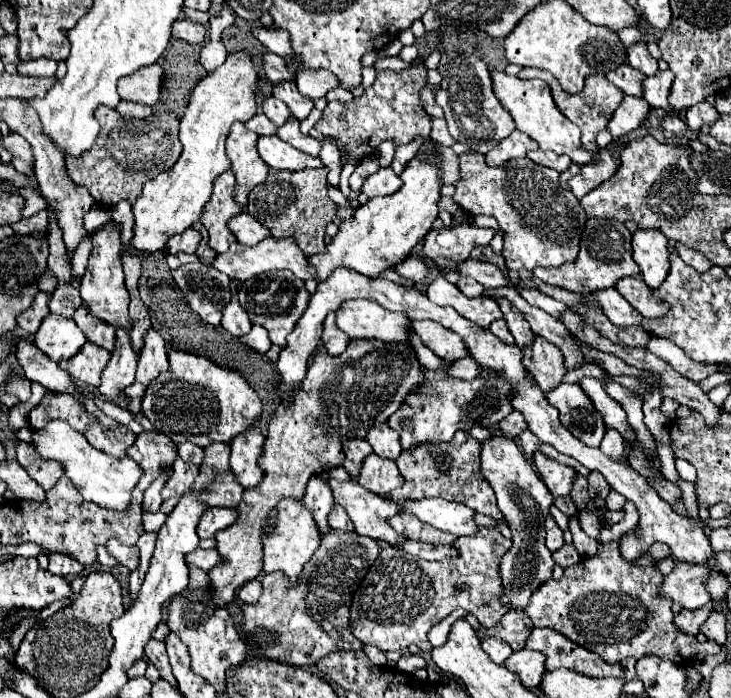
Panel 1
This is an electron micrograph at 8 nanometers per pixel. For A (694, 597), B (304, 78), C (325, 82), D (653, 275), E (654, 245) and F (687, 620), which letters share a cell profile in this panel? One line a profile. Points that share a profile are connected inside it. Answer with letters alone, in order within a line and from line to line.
A
B C
D E
F

